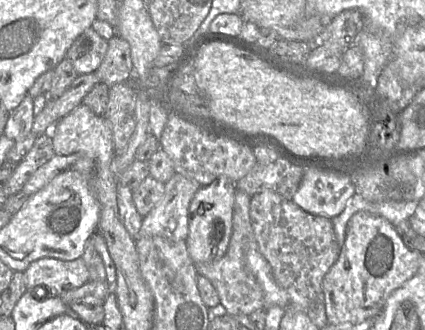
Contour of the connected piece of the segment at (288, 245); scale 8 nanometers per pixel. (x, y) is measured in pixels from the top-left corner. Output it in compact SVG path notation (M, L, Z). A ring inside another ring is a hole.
M273 191L251 197L249 216L259 251L270 264L277 285L289 296L287 308L307 313L310 304L320 296L324 276L340 254L332 218L308 213Z

